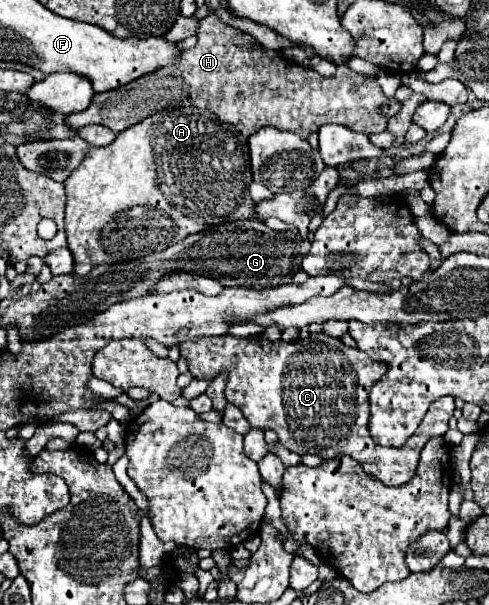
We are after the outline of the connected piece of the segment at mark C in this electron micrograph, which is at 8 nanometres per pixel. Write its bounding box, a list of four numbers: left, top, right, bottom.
[179,332,455,486]

